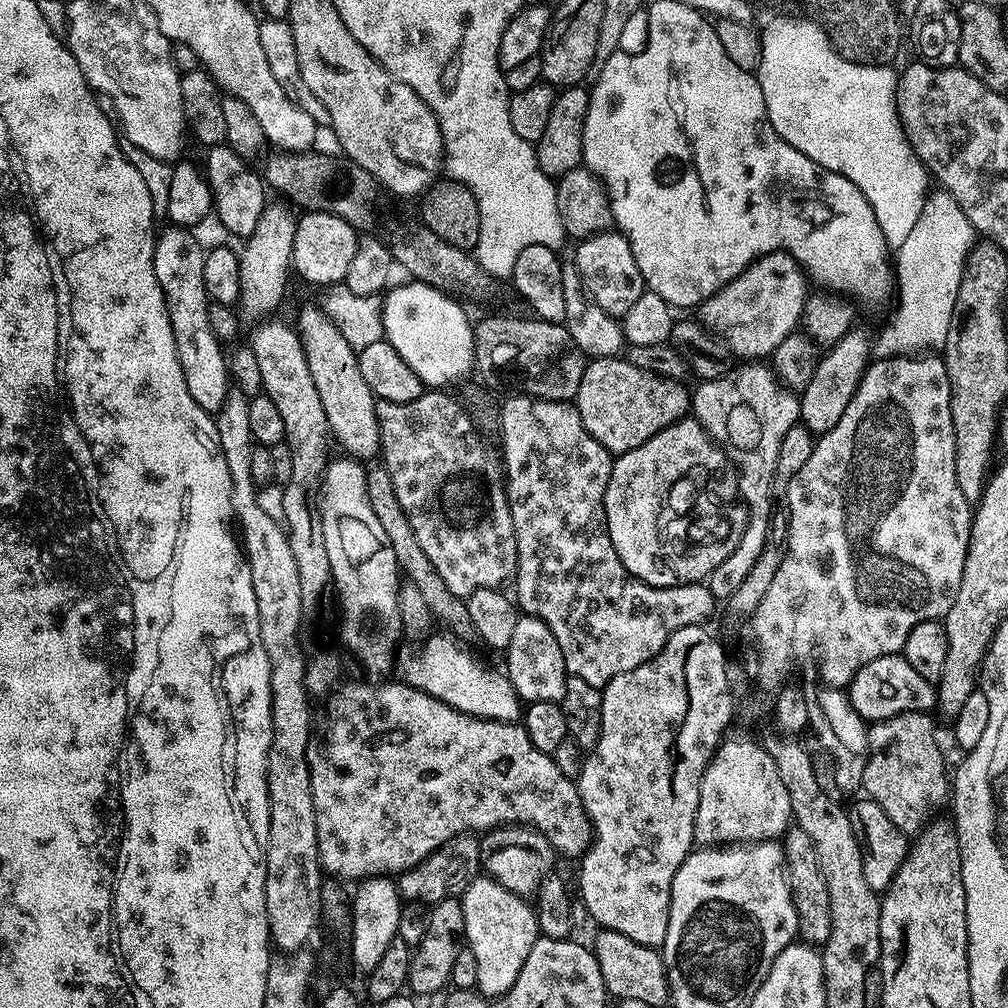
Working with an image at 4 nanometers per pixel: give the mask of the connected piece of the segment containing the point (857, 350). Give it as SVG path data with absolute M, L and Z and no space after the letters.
M853 326L837 344L831 345L821 355L818 366L814 370L814 378L799 393L799 423L806 425L817 437L822 437L834 426L838 426L842 414L846 414L846 406L850 406L850 398L858 390L872 357L873 337L867 336L860 326Z

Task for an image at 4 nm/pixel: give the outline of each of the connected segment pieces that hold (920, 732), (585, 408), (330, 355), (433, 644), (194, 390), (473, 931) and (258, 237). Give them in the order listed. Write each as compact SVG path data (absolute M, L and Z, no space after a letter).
M904 713L889 720L877 720L868 729L868 761L862 785L867 799L886 810L890 822L905 834L919 834L932 816L950 800L950 776L944 773L944 752L936 741L931 715Z
M592 358L585 363L582 386L578 386L574 403L588 433L606 451L619 454L642 446L658 430L689 415L690 392L684 386L639 369L627 358Z
M308 304L294 319L294 327L300 334L300 341L306 354L306 366L310 366L310 378L314 378L314 386L318 390L318 398L322 398L322 410L326 410L328 431L345 448L352 458L375 457L380 451L380 435L378 434L378 418L376 417L376 397L372 395L370 386L366 386L366 378L362 378L362 370L358 370L358 352L342 338L342 330L334 326L323 307Z
M432 636L420 648L416 660L408 664L403 683L448 704L467 716L481 720L516 722L522 716L522 701L503 671L487 668L472 652L467 652L452 636Z
M168 226L156 238L154 250L154 274L158 278L158 286L164 291L164 301L168 307L170 326L174 330L174 346L178 350L178 362L182 366L182 374L186 378L186 390L190 390L190 398L202 406L210 414L216 414L223 406L230 389L230 377L228 374L228 361L225 349L220 339L210 330L210 314L208 313L209 298L206 294L206 286L202 282L202 262L204 261L205 249L200 248L198 241L192 237L189 229L179 226Z
M487 874L477 875L475 880L468 884L462 897L462 914L464 915L464 939L466 946L474 950L474 958L478 965L478 982L475 991L485 998L495 998L506 994L514 981L518 979L522 965L538 938L536 927L536 913L533 905L523 896L516 896L506 886L502 886Z
M272 206L265 207L262 217L258 220L258 224L254 228L254 234L245 239L246 244L244 250L240 252L240 306L252 313L258 314L257 316L266 316L276 309L286 290L286 280L288 272L291 267L291 258L293 252L294 234L296 233L296 220L294 216L286 210L272 208Z

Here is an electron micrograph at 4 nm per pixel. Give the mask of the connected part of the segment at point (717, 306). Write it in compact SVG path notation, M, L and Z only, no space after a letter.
M781 250L758 258L741 276L699 305L698 312L704 327L727 344L733 357L756 362L771 357L778 342L797 331L809 291L810 280L799 261L790 252Z

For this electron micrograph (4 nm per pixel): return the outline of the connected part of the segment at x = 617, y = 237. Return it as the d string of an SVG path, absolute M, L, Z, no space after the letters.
M619 230L598 232L595 236L587 236L575 245L574 261L577 266L584 291L591 303L606 310L606 314L622 318L644 291L644 279L634 262L634 254L630 250L630 242Z

